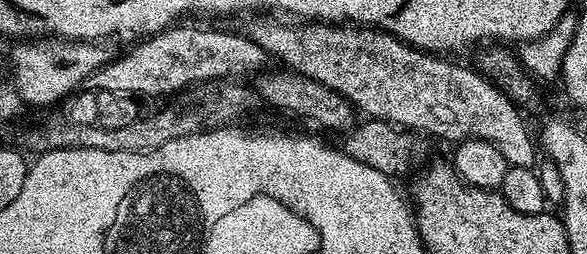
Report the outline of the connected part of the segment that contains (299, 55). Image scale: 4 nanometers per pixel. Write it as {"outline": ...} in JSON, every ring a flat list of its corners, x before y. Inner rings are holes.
{"outline":[[255,21,249,30,252,41,272,58,284,61,288,70,321,83,326,89,337,91,354,104,360,114,377,121,390,121,396,127,420,134,432,133,443,141,460,143,467,138,485,140,501,151,510,166,532,168,536,164,537,141,523,122,520,106,512,101,494,81,474,68,454,65,454,60,428,55,414,45,399,40,391,33,360,31,355,27,340,27,335,23,303,23,300,29,278,25,275,21]]}

